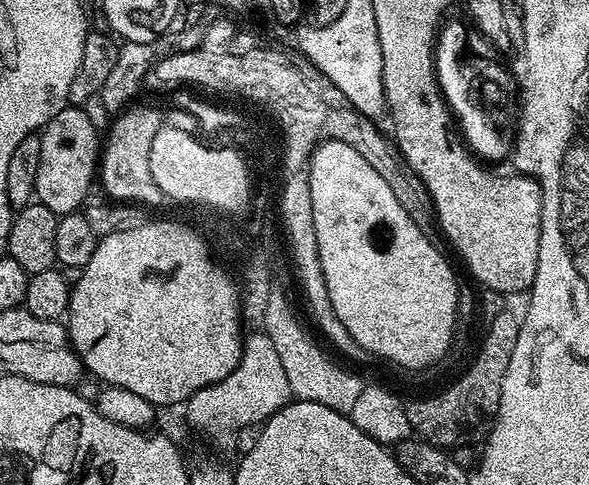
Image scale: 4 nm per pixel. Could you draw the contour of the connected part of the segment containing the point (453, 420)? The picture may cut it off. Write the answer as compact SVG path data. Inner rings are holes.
M507 311L493 316L471 368L456 383L449 384L440 395L415 399L406 404L409 425L420 440L442 449L470 447L486 440L499 408L501 381L505 381L505 369L509 369L513 345L517 345L519 325L520 320L516 316L514 319Z

